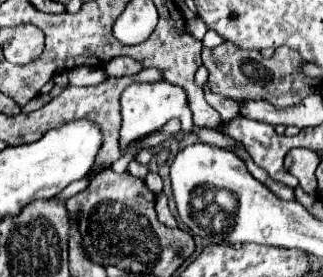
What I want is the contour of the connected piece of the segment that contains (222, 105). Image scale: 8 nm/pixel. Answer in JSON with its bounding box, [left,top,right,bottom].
[203,86,239,122]

